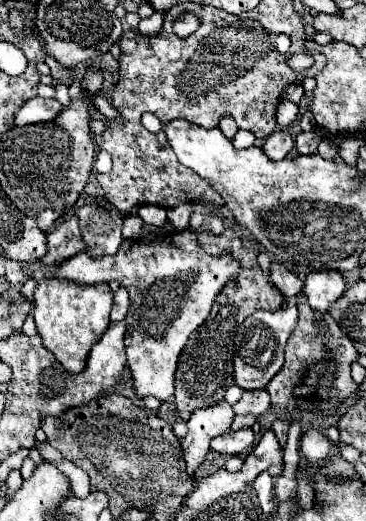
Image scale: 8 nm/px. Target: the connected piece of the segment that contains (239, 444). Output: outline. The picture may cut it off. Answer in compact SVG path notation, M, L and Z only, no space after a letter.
M241 428L237 432L229 432L223 436L217 436L211 440L211 448L219 454L243 454L253 446L253 430L251 428Z

